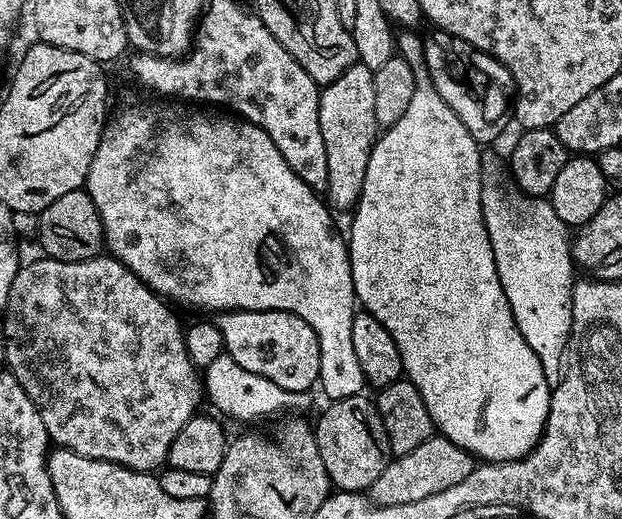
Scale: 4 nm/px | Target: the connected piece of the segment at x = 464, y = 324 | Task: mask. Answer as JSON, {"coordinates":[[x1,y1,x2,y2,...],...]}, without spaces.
{"coordinates":[[426,69,416,70,415,92,405,108,405,114,397,125,386,128,376,138,375,147,371,150,369,165,365,169,363,192,354,208,355,220,351,223,351,239,349,235,349,254,351,272,358,306,377,317,385,329,389,329,389,337,397,345,397,353,401,353,403,375,421,393,421,401,425,401,425,409,429,409,429,417,435,423,435,430,453,445,467,451,479,461,488,463,504,463,514,459,524,459,538,445,543,435,543,426,547,423,547,414,551,404,552,384,545,377,541,361,537,353,527,344,521,329,516,325,509,301,505,297,505,289,501,289,501,281,497,277,493,249,489,241,489,233,485,229,482,217,482,161,481,147,475,138,457,121,453,109,441,101,441,93,431,83]]}

